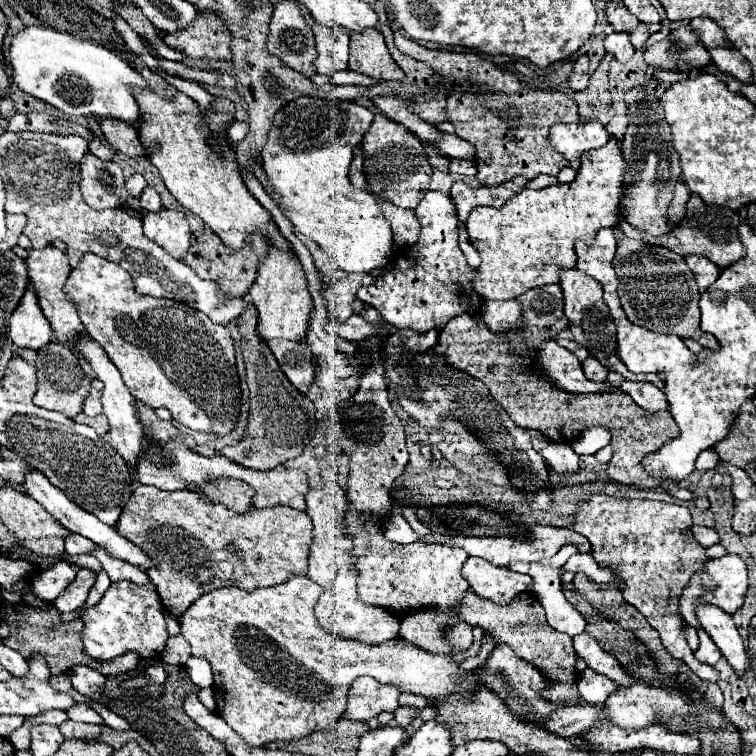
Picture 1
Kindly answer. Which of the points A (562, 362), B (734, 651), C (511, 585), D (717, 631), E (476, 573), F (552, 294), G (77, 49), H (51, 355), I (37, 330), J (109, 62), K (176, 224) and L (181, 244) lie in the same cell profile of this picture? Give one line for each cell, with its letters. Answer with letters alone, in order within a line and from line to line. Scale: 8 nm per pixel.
A
B D
C E
F
G J
H
I
K L

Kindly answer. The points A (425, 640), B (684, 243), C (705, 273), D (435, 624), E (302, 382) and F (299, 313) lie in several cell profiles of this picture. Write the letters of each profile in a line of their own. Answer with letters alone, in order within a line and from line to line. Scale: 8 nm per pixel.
A D
B
C
E
F

